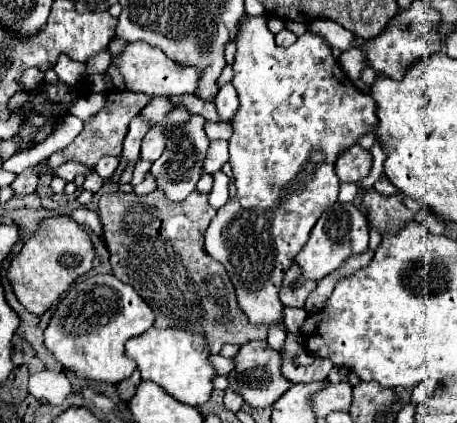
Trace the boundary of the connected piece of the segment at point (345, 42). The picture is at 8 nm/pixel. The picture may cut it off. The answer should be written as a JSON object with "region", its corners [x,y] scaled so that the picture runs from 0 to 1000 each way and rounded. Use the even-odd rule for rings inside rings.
{"region":[[[687,47],[687,52],[674,61],[674,76],[713,90],[713,99],[718,99],[722,109],[744,113],[748,123],[779,113],[779,85],[775,85],[766,71],[740,61],[735,52],[722,52],[722,47]]]}

